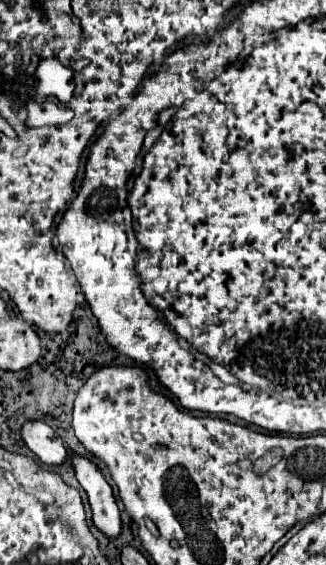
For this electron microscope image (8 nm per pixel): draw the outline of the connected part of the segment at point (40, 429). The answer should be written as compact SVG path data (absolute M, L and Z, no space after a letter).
M32 421L22 427L22 439L26 447L46 465L62 465L68 457L68 451L62 439L44 423Z

